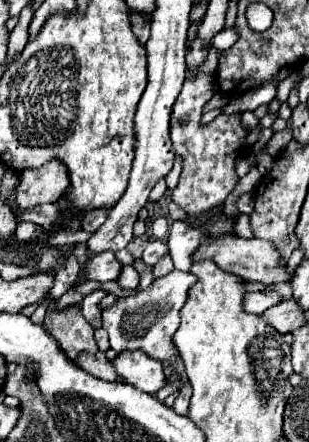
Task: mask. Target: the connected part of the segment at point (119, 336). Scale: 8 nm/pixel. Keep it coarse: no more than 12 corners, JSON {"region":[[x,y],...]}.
{"region":[[171,270],[103,312],[115,352],[175,364],[173,334],[197,282]]}

